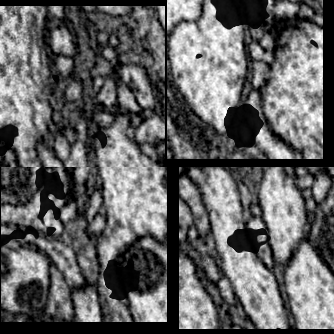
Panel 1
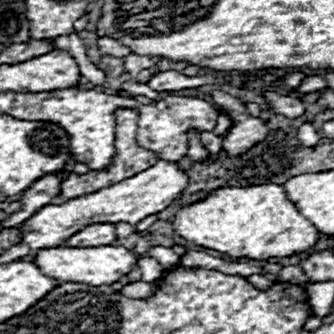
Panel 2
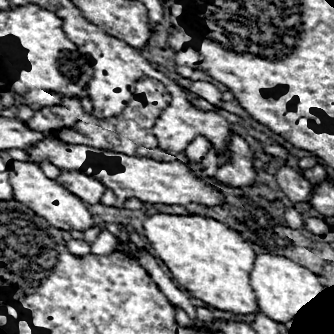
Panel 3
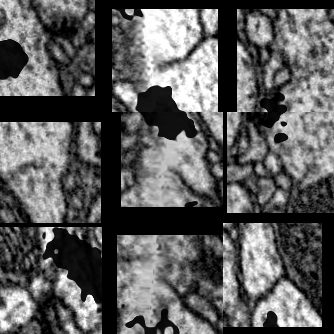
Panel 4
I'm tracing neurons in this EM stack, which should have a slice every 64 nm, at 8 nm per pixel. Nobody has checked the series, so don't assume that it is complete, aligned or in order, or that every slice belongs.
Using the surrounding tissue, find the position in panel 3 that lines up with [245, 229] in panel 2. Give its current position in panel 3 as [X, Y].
[204, 269]

